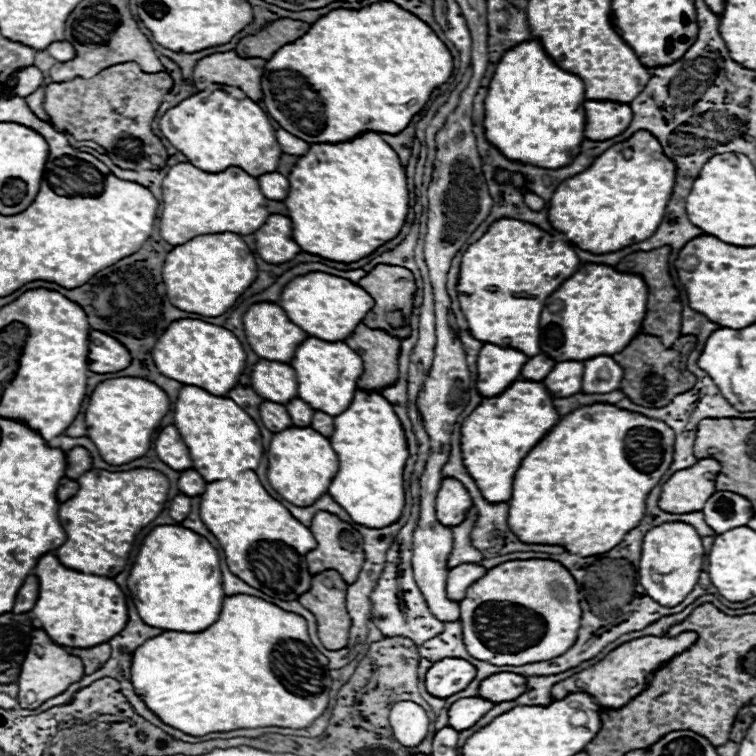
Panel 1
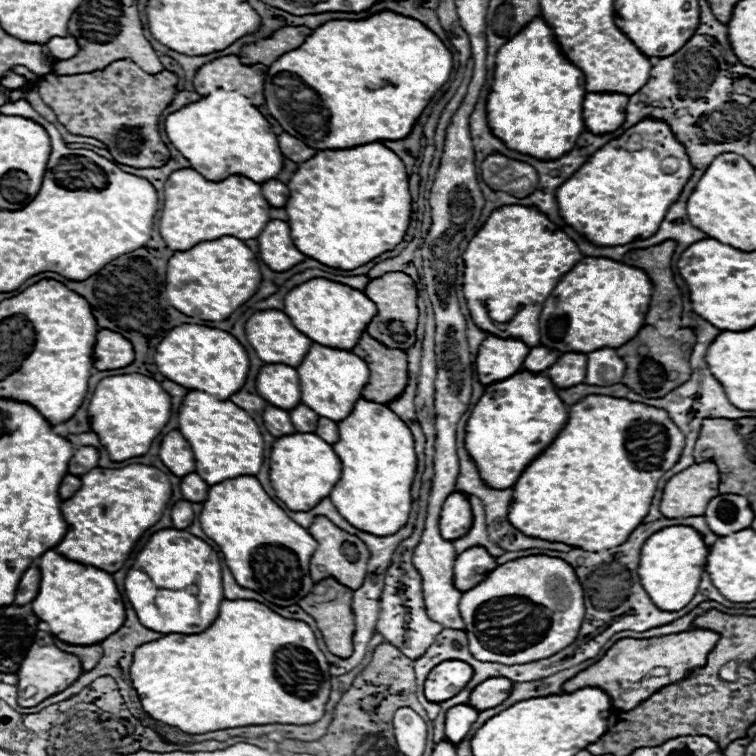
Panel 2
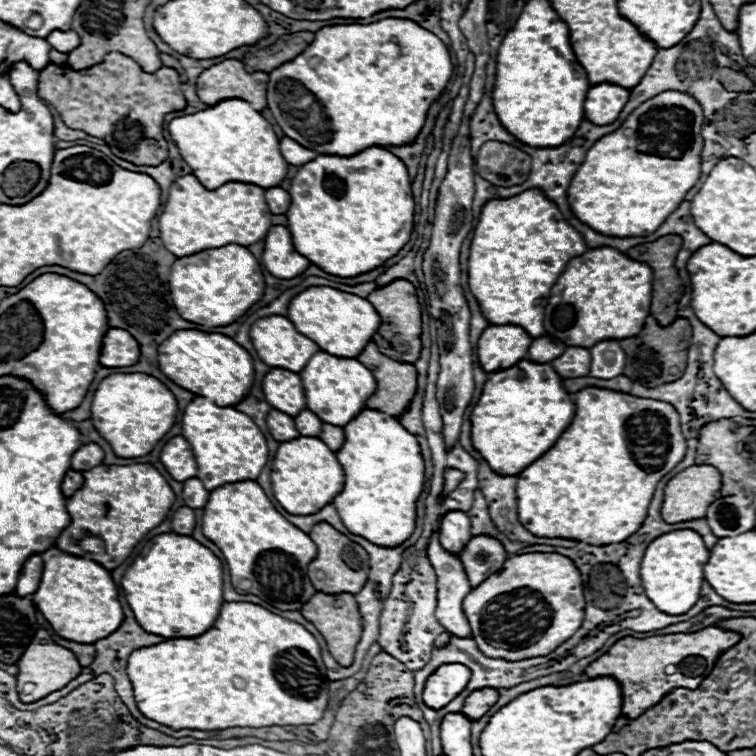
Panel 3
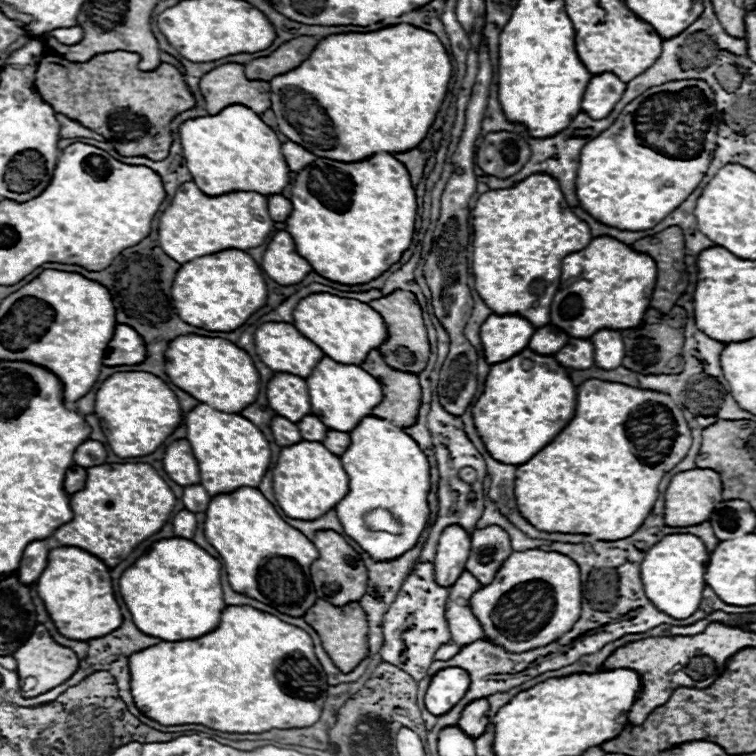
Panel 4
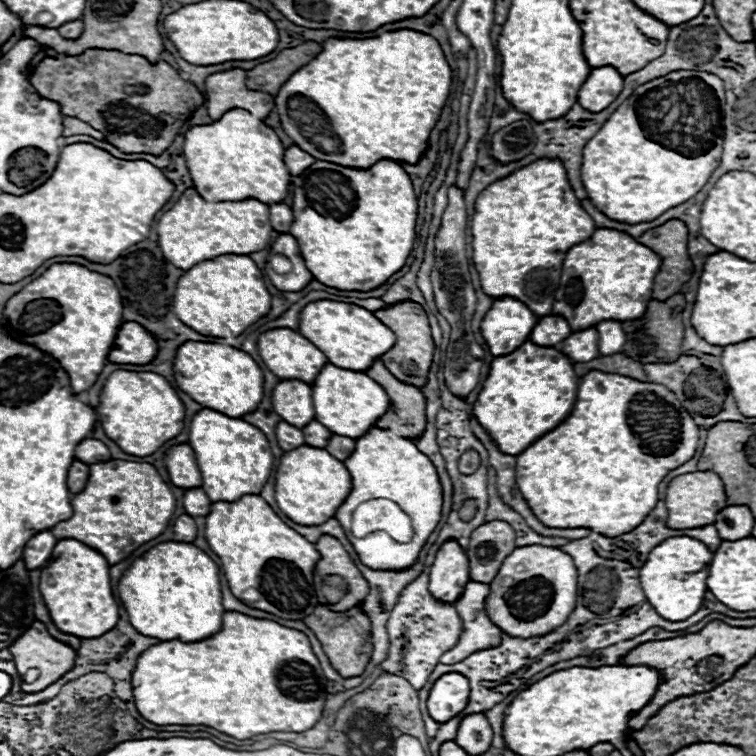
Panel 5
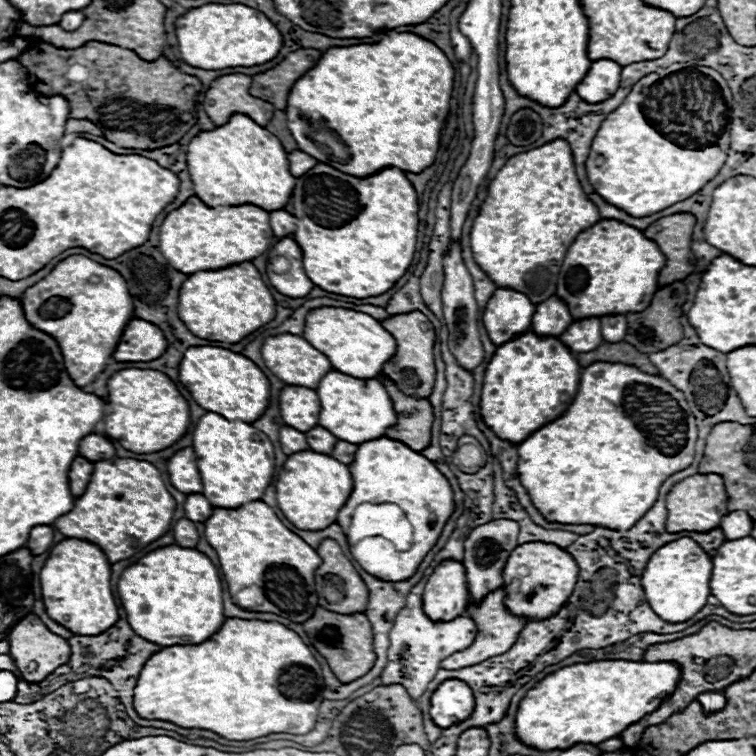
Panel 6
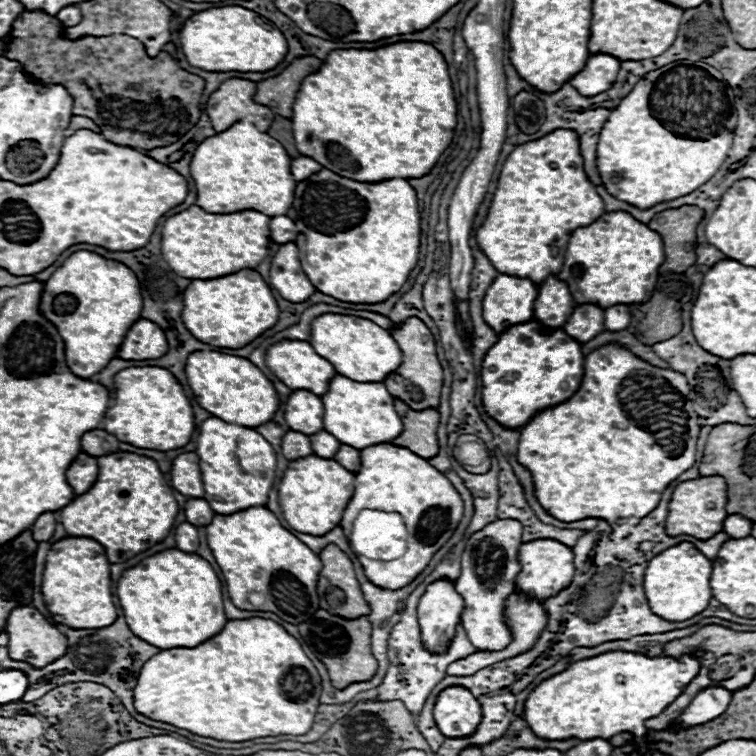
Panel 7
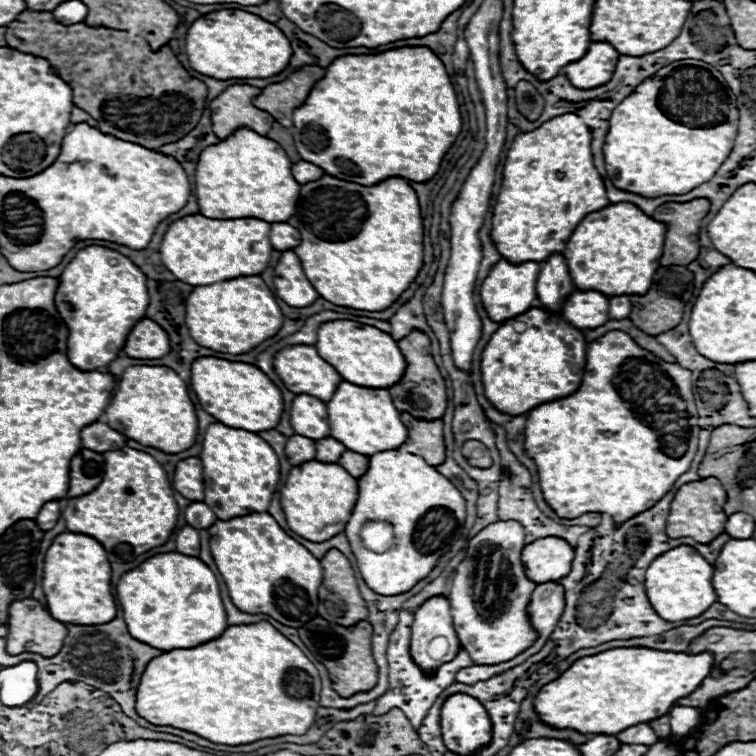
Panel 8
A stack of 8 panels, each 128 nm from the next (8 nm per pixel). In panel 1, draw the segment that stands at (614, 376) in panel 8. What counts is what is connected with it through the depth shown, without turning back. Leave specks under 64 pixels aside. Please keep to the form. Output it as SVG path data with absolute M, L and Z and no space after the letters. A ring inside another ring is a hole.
M592 404L592 406L580 406L576 410L572 410L568 416L564 416L554 428L552 432L548 432L524 458L524 462L520 464L516 478L514 478L514 488L512 488L512 498L510 498L510 508L508 508L508 524L512 528L512 532L516 532L516 536L520 536L520 540L528 542L528 544L558 544L564 546L568 552L578 554L578 556L596 556L596 554L604 554L608 550L612 550L616 544L620 544L620 540L624 540L624 536L636 528L636 524L640 524L640 520L644 518L646 512L646 498L648 492L660 482L662 474L670 468L672 458L674 458L674 442L676 442L676 434L672 432L672 428L668 428L668 424L664 424L662 420L652 420L644 414L638 412L628 412L624 408L618 408L614 404Z

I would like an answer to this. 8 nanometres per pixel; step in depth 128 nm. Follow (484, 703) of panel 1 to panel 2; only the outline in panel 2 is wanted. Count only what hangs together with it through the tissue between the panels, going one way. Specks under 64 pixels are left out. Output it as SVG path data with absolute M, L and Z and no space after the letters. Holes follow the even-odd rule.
M458 704L450 708L446 712L446 722L444 722L446 740L452 744L460 744L466 738L472 724L476 722L476 718L478 718L478 712L468 704Z

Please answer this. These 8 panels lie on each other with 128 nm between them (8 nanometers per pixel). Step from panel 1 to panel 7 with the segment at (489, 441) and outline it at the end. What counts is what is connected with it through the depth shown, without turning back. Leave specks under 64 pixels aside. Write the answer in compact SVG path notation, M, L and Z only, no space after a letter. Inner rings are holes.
M536 320L514 324L498 336L498 342L484 354L482 360L482 404L488 416L508 428L522 428L536 412L556 406L568 400L582 382L584 376L584 354L582 346L574 342L564 328L544 328Z

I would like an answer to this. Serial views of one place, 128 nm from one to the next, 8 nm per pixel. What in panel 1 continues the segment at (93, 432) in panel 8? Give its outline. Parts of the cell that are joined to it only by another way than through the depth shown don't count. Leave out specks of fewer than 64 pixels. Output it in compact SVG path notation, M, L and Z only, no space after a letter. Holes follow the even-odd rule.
M76 446L70 452L66 452L66 476L68 478L78 480L90 468L92 468L92 456L86 448Z

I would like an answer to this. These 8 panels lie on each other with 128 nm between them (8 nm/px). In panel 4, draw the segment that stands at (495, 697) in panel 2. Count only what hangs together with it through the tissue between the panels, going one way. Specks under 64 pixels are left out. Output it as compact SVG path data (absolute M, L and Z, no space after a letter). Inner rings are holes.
M482 698L482 700L474 700L472 704L468 704L460 716L460 722L458 726L464 728L464 732L468 732L468 736L472 738L478 738L486 732L486 726L490 724L490 718L488 718L488 700Z

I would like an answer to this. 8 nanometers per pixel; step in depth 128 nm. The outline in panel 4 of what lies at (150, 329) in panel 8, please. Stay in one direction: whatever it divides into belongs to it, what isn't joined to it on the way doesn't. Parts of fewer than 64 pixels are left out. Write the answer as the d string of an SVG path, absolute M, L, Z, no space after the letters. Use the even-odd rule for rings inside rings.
M124 324L116 326L112 336L112 344L108 344L108 352L104 356L106 366L132 366L146 360L146 344L140 340L140 334L134 328L124 328Z

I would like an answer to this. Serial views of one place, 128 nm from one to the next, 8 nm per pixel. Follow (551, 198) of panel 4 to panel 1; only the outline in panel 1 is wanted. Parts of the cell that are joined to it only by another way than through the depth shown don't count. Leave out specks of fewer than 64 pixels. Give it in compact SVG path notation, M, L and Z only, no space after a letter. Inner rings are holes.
M500 218L490 224L486 234L468 246L462 256L458 276L458 300L468 320L470 334L480 342L492 342L502 348L516 348L528 358L540 352L540 315L544 300L576 270L580 258L576 250L556 236L518 218ZM488 290L496 290L491 292ZM490 314L504 316L488 320Z

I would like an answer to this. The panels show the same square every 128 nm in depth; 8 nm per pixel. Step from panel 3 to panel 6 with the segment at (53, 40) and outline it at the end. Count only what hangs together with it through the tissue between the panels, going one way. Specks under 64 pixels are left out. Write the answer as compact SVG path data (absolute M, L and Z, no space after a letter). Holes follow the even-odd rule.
M66 12L62 16L62 20L60 20L60 26L64 30L76 30L76 28L80 28L82 22L84 22L84 14L82 12Z

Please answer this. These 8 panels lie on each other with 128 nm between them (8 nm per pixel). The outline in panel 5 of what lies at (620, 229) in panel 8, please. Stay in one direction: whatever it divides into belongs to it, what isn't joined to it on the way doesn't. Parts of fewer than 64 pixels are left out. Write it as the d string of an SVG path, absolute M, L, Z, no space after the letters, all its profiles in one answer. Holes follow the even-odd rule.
M598 228L584 244L568 250L560 288L556 290L554 314L564 316L574 332L596 326L602 320L636 320L644 316L646 304L652 300L654 276L660 264L662 260L654 250L636 242L626 232Z

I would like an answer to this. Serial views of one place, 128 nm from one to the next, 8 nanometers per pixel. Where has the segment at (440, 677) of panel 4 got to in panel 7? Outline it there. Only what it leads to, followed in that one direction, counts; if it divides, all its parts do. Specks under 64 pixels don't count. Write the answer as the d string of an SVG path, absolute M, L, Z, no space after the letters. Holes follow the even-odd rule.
M452 686L440 692L434 720L444 736L470 736L480 726L482 708L466 688Z

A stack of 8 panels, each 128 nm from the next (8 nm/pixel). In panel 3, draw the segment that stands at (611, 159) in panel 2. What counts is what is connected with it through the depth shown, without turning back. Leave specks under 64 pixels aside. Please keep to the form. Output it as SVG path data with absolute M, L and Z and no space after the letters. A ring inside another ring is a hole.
M662 92L660 96L640 104L640 108L634 108L616 132L602 136L586 152L584 162L568 186L568 204L574 216L588 224L592 230L616 238L648 236L656 232L700 178L700 152L704 148L702 126L702 108L696 98L688 96L686 92Z

